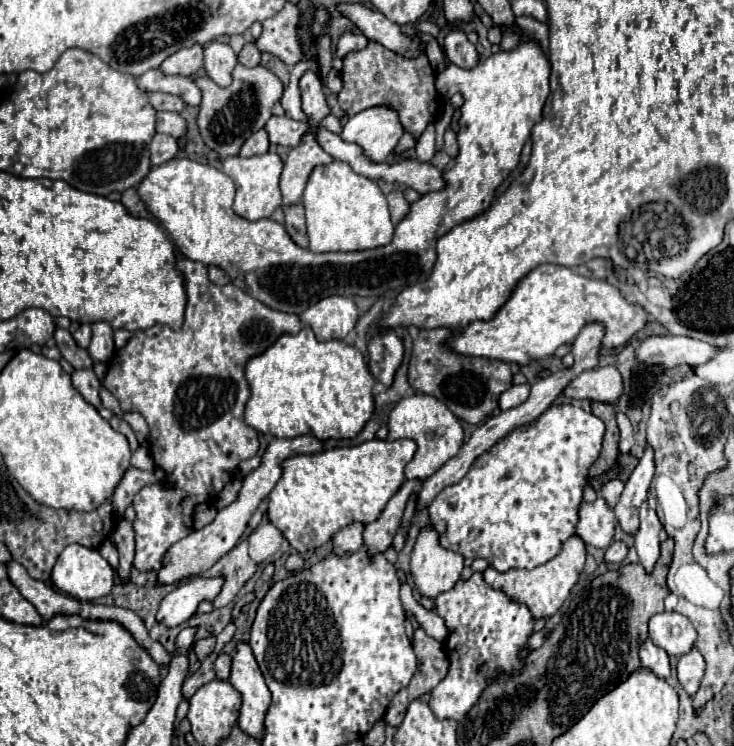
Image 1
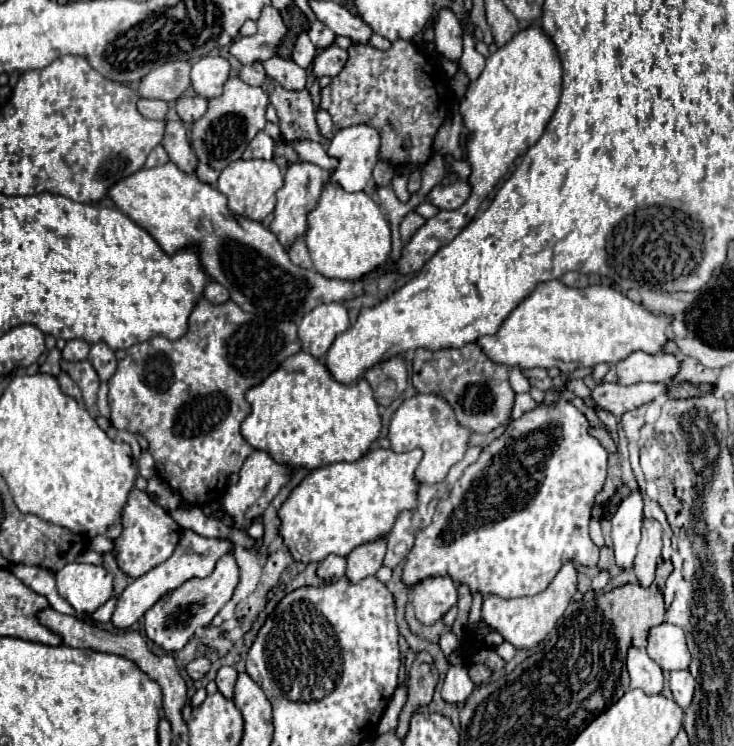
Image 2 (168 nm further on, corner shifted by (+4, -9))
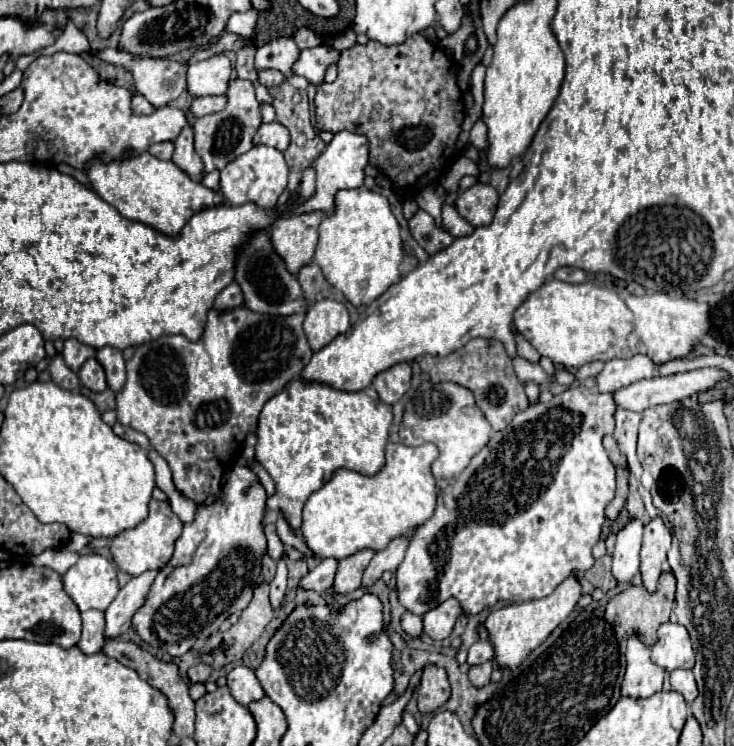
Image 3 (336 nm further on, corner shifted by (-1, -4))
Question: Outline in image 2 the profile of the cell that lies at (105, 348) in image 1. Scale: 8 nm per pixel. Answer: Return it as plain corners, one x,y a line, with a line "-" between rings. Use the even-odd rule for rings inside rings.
98,341
92,345
92,349
88,353
88,361
94,365
100,381
108,381
116,371
114,351
104,341

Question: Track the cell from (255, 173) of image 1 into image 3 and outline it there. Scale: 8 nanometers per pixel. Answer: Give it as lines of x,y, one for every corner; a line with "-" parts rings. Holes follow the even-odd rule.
253,146
249,152
237,156
221,170
221,194
225,202
231,206
239,206
245,202
255,202
259,208
271,210
277,204
277,198
287,188
287,174
289,168
285,164
283,154
277,148
269,146

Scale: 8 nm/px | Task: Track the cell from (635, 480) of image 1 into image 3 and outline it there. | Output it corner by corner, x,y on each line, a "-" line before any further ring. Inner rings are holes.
631,520
621,532
617,532
617,544
613,552
613,578
617,584
627,584
639,572
639,550
641,550
643,524

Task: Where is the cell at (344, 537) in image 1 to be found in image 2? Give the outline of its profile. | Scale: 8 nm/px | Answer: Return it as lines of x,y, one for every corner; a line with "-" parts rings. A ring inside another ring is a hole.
328,555
326,561
318,565
318,575
324,577
326,581
340,579
346,573
346,557
342,555

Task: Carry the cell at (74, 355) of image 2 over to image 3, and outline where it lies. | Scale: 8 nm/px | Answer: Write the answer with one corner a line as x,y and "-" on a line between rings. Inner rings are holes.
69,338
65,340
65,348
63,348
63,358
65,358
65,364
73,370
73,372
79,372
79,368
83,366
85,360
93,358
95,356
95,350
91,346
85,346
81,342
77,342
75,338

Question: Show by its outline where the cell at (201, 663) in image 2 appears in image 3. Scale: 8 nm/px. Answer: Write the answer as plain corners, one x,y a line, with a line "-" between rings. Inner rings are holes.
197,664
197,666
189,668
187,676
189,676
189,680
191,680
191,682
207,682
211,672
213,672
213,668
211,668
211,666
207,666
207,664

